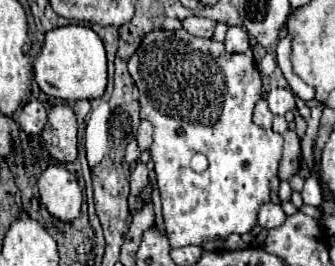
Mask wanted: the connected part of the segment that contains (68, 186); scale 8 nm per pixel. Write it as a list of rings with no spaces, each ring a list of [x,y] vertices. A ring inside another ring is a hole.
[[[63,164],[49,166],[37,180],[41,204],[59,222],[73,222],[79,218],[83,192],[79,188],[77,176],[71,174]]]

